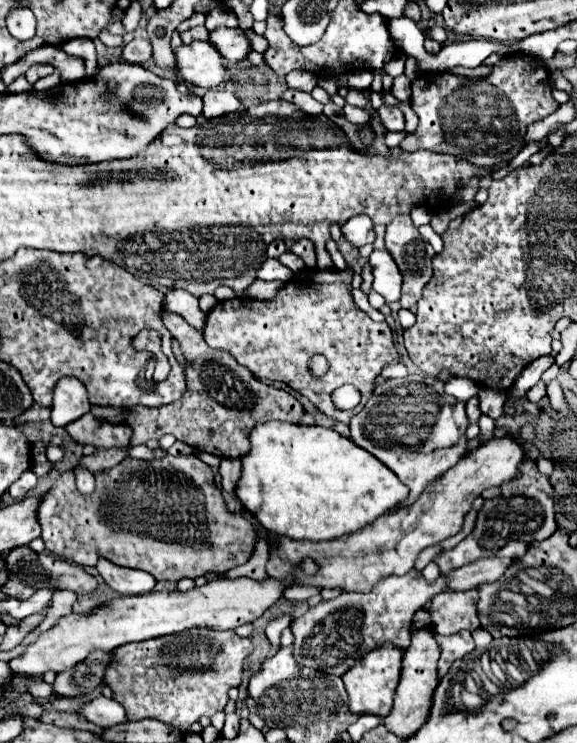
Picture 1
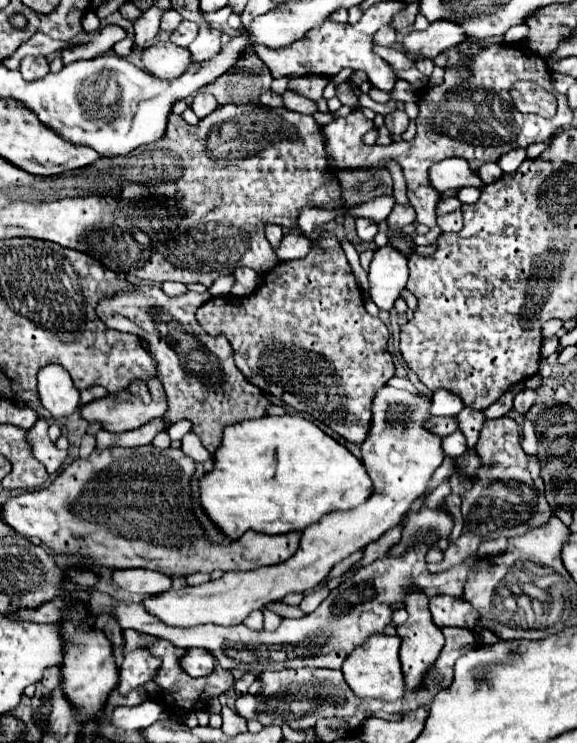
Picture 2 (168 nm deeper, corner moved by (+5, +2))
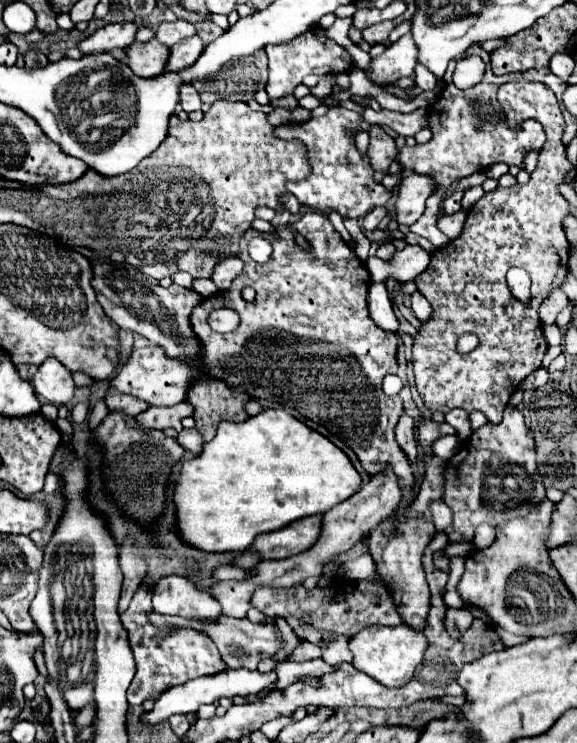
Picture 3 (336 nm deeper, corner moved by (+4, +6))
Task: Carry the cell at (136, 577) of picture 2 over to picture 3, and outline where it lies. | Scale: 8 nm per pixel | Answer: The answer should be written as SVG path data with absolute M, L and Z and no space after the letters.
M166 575L152 585L154 611L162 615L180 615L186 619L218 617L218 601L210 593L196 589L196 585L180 575Z

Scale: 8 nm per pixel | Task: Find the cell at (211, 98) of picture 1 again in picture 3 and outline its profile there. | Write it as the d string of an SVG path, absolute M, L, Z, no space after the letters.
M194 85L182 87L182 91L180 91L180 103L182 103L182 109L184 109L186 113L198 111L198 109L204 107L204 105L202 105L202 99L200 99L200 93L194 89Z

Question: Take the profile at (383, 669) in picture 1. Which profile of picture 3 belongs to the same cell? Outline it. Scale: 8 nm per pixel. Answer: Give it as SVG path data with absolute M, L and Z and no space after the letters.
M370 625L370 627L364 627L360 633L356 633L350 639L350 651L354 655L352 665L354 665L354 669L376 679L380 685L384 685L388 689L398 689L398 687L404 687L412 679L414 669L418 667L418 663L424 657L426 645L428 645L428 641L426 641L424 633L418 633L408 625L396 625L396 627Z

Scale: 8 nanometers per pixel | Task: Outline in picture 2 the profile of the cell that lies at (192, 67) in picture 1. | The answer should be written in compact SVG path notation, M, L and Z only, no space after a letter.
M157 41L143 49L141 61L145 69L159 79L177 79L191 65L187 49L173 45L171 41Z

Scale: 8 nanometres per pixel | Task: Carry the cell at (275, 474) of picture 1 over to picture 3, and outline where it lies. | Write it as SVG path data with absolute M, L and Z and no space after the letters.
M266 409L242 423L222 421L216 437L204 445L204 451L196 459L184 461L174 491L178 531L182 541L202 551L242 553L252 545L256 535L278 531L302 517L322 515L352 497L360 485L362 477L342 449L294 419L284 409Z

